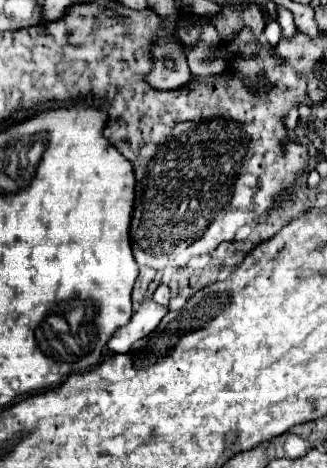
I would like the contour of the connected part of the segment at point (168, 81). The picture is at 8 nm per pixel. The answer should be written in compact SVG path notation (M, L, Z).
M178 52L176 56L176 66L174 70L166 70L162 62L152 62L152 70L146 76L146 80L152 84L152 88L156 90L174 90L180 88L182 84L186 84L190 80L190 70L188 70L188 62L182 56L182 52Z

